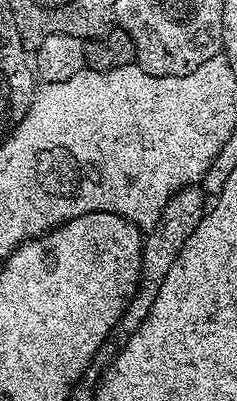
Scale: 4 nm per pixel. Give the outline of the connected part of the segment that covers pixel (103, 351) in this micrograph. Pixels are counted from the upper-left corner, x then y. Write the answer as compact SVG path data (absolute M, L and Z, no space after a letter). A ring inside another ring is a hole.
M193 185L178 190L164 206L156 225L146 232L141 244L141 279L137 283L137 291L133 295L133 300L127 305L123 317L119 317L119 321L113 326L103 345L99 345L91 364L94 372L106 371L116 361L117 354L123 349L123 345L127 345L127 341L139 329L139 325L147 321L147 313L151 313L151 305L155 305L155 296L158 295L159 288L167 278L175 257L179 257L179 249L183 249L183 245L188 237L191 237L195 226L199 225L199 221L207 210L207 203L204 203L202 195L197 190L199 189Z

